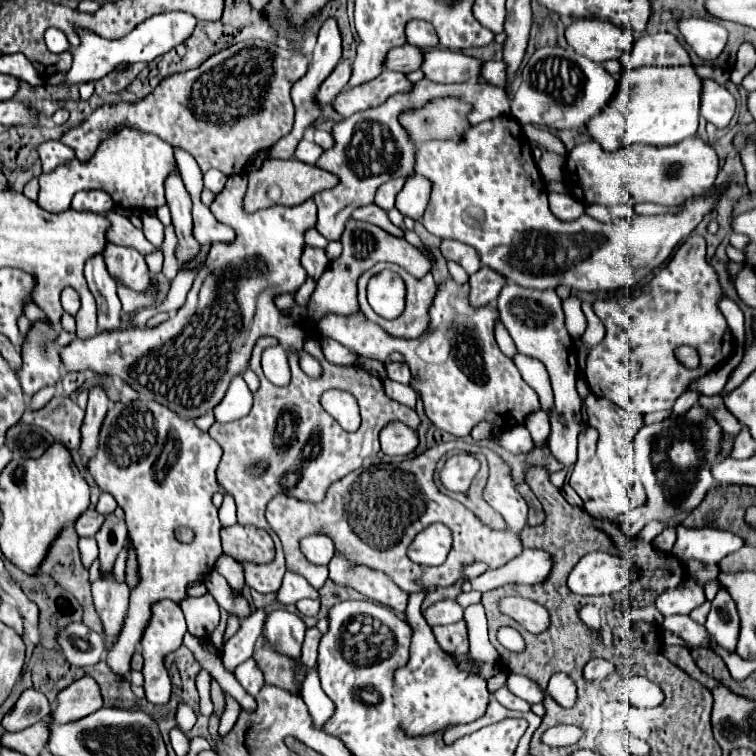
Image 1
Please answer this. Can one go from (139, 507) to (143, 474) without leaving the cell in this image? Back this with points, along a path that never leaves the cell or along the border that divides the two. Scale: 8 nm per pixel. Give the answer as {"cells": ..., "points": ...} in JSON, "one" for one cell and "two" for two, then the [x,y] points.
{"cells":"one","points":[[147,491]]}

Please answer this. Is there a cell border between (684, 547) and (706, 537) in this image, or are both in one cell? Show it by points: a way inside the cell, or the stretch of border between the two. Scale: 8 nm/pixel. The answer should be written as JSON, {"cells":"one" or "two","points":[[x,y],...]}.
{"cells":"one","points":[[683,543]]}

